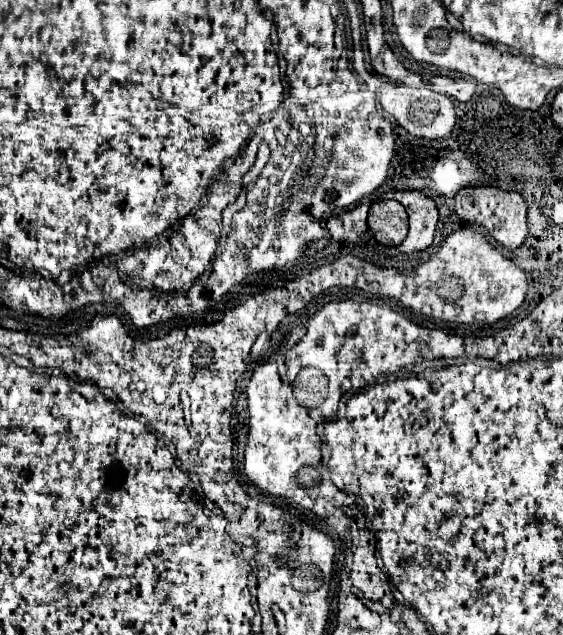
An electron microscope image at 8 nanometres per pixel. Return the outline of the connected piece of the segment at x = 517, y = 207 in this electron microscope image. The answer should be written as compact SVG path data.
M478 186L478 188L464 188L456 194L456 214L470 224L484 226L490 236L504 248L516 250L528 238L528 224L526 224L526 202L518 192L504 192L494 186Z

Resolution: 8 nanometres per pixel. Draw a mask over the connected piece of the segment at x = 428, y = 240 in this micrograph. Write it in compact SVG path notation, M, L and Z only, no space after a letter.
M418 190L392 192L390 198L398 200L406 208L406 214L410 218L410 232L406 240L398 246L398 250L406 254L426 250L432 244L436 224L438 224L438 210L434 200L430 200Z

